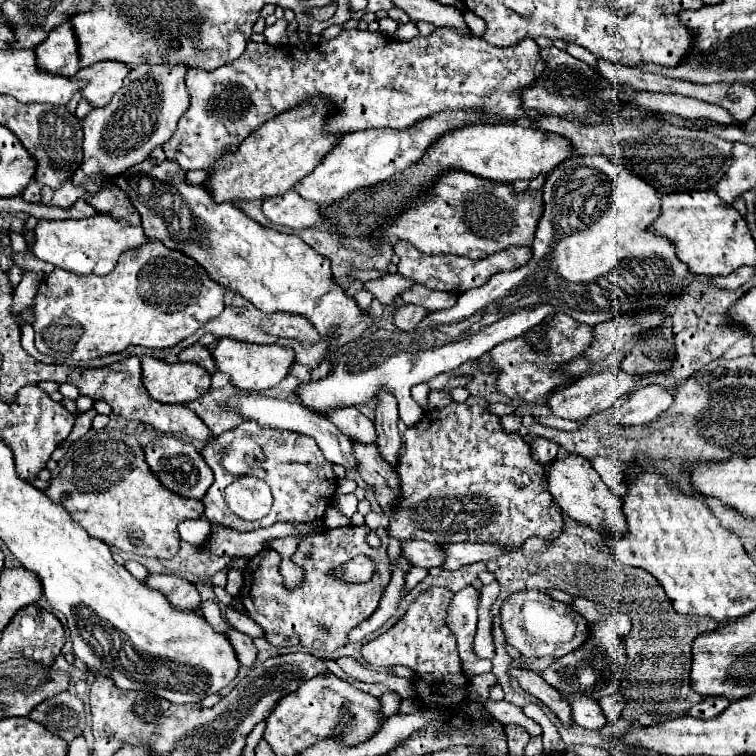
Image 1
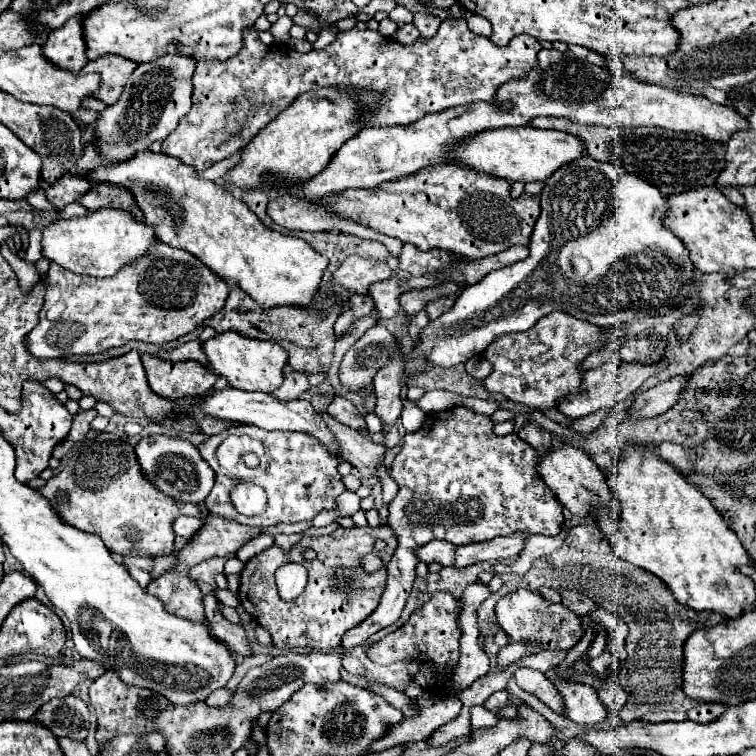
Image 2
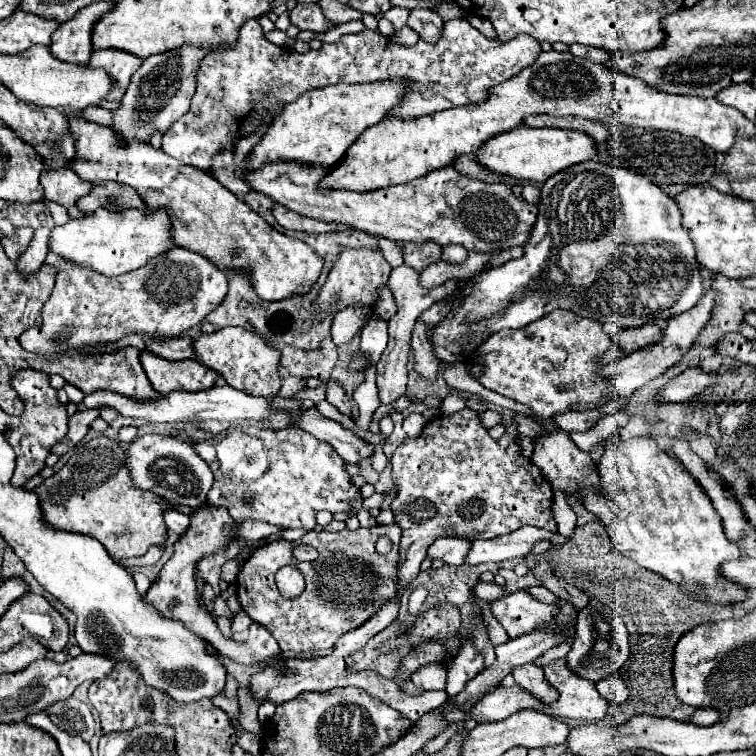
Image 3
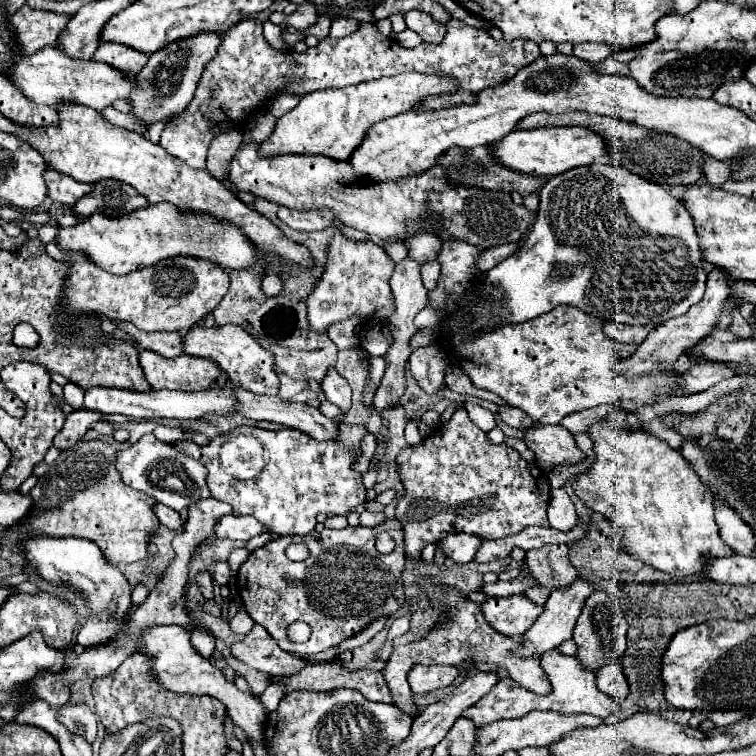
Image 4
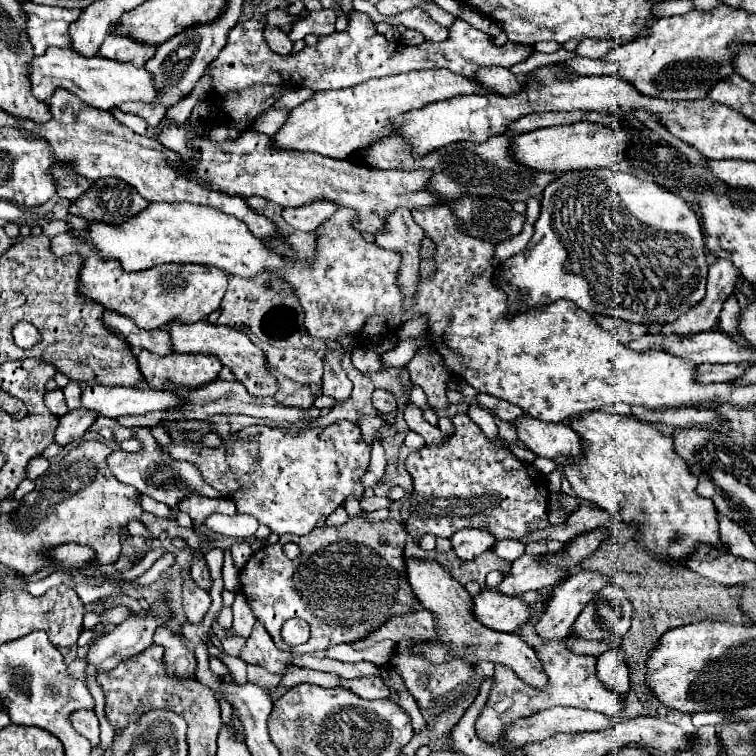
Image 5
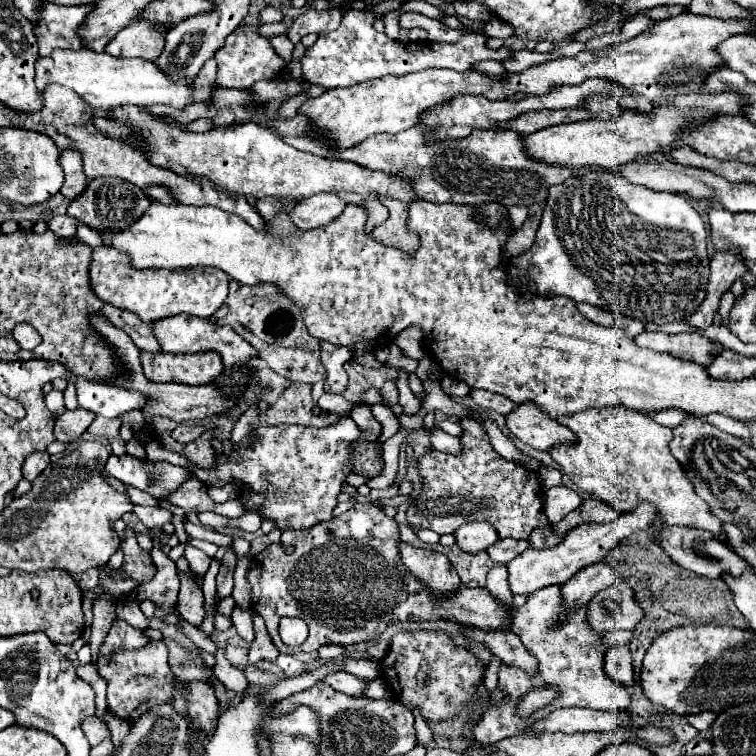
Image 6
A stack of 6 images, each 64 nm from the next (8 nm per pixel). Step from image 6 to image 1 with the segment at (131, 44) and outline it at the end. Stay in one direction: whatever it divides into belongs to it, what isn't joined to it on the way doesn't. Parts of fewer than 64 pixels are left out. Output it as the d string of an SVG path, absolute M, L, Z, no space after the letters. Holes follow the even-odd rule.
M102 60L100 64L82 68L76 74L76 78L88 80L90 86L82 90L82 96L88 102L92 102L92 106L100 108L100 106L110 104L112 96L120 90L120 84L128 76L128 72L130 72L128 64L118 64L118 60L112 60L112 62Z

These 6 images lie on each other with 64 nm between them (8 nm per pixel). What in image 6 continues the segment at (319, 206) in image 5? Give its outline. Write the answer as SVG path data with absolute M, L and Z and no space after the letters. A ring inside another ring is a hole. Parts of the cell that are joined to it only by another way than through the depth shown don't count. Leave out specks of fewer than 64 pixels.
M320 192L296 204L296 208L292 208L290 212L290 220L300 230L312 230L332 222L332 218L340 216L344 208L346 208L344 200L340 200L338 196L332 196L330 192Z

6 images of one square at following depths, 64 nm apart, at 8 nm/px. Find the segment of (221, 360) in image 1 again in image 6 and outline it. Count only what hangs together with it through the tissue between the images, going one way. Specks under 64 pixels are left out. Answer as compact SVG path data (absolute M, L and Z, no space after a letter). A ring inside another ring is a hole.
M172 316L168 320L156 320L156 324L152 324L152 332L156 332L156 340L160 340L162 352L192 354L192 352L214 350L222 356L224 366L244 366L244 360L256 356L256 350L242 336L238 336L230 326L218 326L212 324L210 320L196 318L196 316Z

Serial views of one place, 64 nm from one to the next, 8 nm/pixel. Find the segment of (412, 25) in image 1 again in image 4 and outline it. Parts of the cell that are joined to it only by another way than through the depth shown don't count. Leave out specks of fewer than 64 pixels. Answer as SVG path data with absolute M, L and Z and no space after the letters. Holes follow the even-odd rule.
M408 28L404 32L400 32L400 34L396 34L396 40L400 44L404 44L406 48L414 48L414 46L418 46L422 42L422 38L414 30L408 30Z

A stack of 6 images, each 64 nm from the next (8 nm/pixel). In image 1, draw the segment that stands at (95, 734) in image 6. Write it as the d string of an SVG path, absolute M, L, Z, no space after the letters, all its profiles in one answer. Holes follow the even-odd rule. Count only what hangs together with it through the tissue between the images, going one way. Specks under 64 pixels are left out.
M62 692L60 696L44 700L40 706L36 706L36 710L30 712L28 718L40 722L44 728L64 738L66 742L82 736L86 728L84 702L72 692Z

